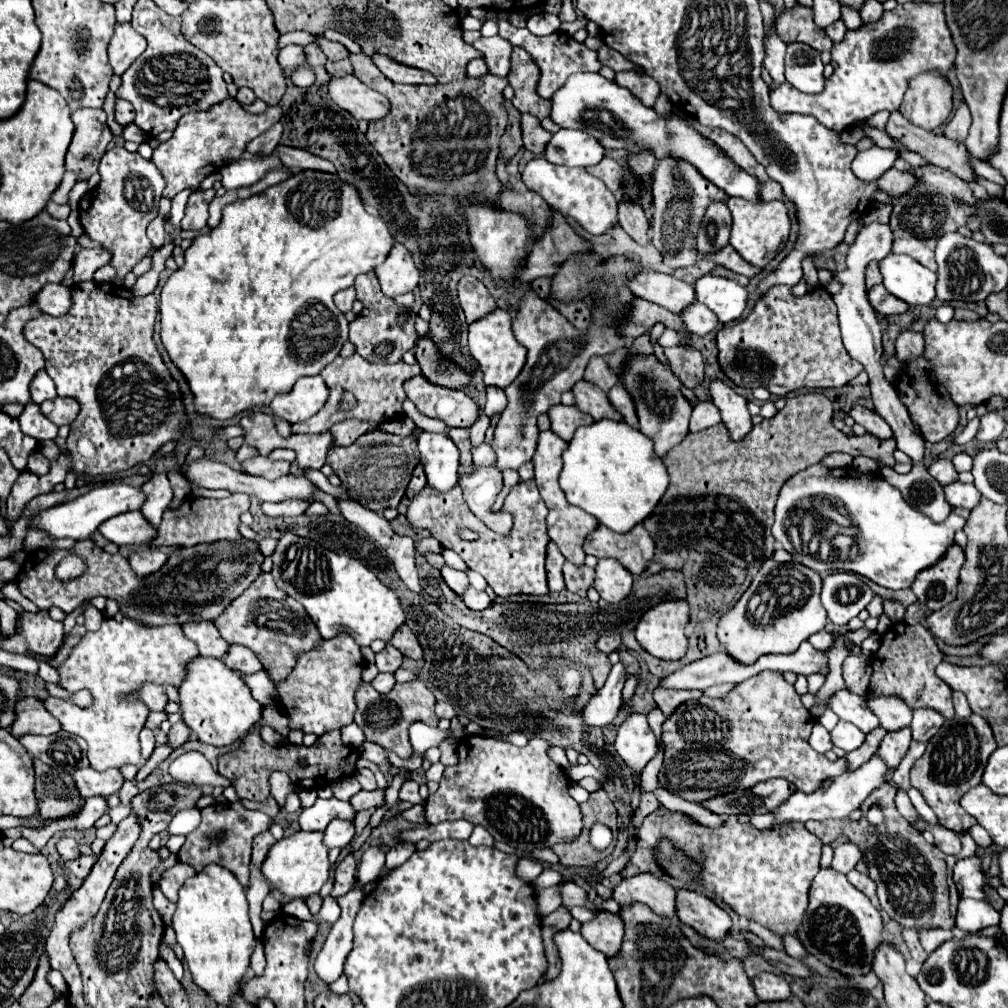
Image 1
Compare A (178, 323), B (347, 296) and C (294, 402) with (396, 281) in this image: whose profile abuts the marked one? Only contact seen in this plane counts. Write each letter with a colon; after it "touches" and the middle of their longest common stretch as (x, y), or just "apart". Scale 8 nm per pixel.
A: touches (385, 258)
B: apart
C: apart

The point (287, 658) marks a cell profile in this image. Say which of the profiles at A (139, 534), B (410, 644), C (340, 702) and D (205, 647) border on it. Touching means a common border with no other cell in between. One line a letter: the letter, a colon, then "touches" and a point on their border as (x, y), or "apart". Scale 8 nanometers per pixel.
A: apart
B: apart
C: touches (295, 660)
D: touches (219, 633)

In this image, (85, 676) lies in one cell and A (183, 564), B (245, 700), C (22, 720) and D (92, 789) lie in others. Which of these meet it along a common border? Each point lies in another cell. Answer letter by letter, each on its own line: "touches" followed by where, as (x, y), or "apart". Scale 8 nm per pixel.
A: touches (150, 624)
B: touches (184, 670)
C: touches (56, 719)
D: touches (103, 770)

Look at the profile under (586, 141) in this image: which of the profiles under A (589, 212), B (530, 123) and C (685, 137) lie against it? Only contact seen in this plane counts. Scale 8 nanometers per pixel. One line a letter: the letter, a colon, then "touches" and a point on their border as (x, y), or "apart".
A: touches (561, 164)
B: touches (546, 145)
C: touches (588, 134)

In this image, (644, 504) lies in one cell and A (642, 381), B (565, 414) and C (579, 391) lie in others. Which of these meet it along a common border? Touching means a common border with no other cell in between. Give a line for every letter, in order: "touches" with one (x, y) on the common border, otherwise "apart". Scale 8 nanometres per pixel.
A: touches (651, 441)
B: touches (578, 427)
C: touches (608, 418)

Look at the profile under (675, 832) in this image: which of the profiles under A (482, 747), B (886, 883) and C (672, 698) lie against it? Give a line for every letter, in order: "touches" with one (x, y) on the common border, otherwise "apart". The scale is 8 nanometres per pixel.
A: apart
B: touches (813, 833)
C: apart

